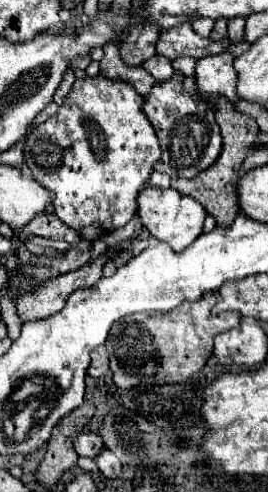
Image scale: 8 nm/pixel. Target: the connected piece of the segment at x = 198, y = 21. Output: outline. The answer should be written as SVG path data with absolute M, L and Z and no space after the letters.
M195 18L195 22L191 22L193 30L195 30L199 36L209 36L213 24L215 24L215 22L211 22L211 18Z

